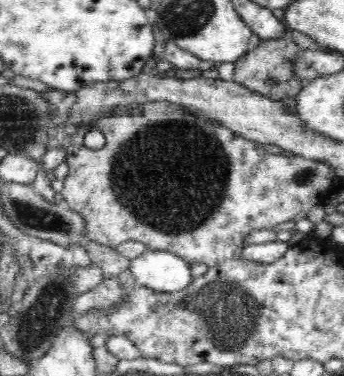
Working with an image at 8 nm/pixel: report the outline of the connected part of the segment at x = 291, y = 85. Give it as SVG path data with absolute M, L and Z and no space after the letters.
M290 35L280 38L280 40L260 40L253 51L249 49L242 58L236 60L233 80L272 100L280 101L288 96L296 96L302 90L304 82L293 75L293 58L302 51L304 50L294 43Z

